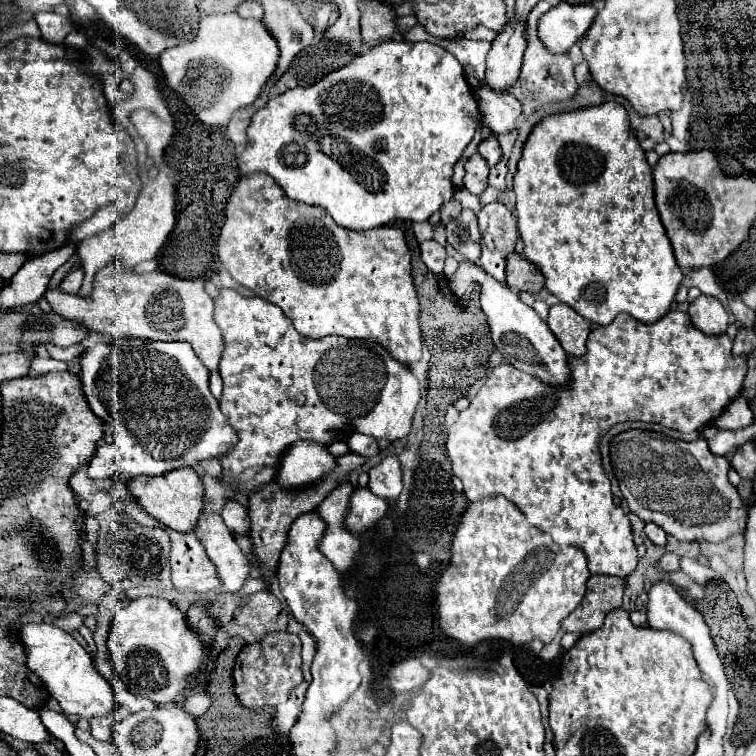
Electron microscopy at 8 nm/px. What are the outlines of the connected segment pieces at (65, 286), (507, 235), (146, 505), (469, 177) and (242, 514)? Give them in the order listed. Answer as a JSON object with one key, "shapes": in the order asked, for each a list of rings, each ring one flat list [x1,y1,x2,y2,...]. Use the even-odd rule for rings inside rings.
{"shapes":[[[73,269,69,271,63,281,61,281,61,289,65,293,77,293,79,287,81,287,81,281,83,281,83,269]],[[503,203,485,205,479,215,481,239,481,267,497,281,505,283,505,259,515,251,517,245,517,227,513,213]],[[179,467,165,475,153,475,153,477,139,475,127,483,127,489,133,495,135,503,145,513,149,513,151,517,155,517,157,521,175,531,193,529,199,513,203,511,203,483,193,467]],[[475,153,473,157,467,159,465,169,467,169,465,179,463,179,465,189,471,191,473,195,481,195,485,191,485,187,487,187,487,177,489,177,487,161,479,153]],[[229,497,223,505,223,521,225,525,231,529,231,533,243,533,249,535,249,515,247,515,247,507,243,507,237,499]]]}

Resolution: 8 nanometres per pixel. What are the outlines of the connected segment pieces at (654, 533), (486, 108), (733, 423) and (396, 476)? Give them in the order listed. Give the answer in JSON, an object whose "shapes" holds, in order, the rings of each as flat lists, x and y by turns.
{"shapes":[[[645,523,645,535,647,535,647,539,649,539,651,543,655,543,655,545,665,545,665,543,667,543,665,531,663,531,659,525,655,525,655,523]],[[481,85,475,93,485,125,489,125,499,135,517,129,521,105,511,93,495,93,485,85]],[[739,395,727,405,725,413,715,419,715,425,719,425,721,429,739,429,741,425,751,425,751,415,753,413,749,409,749,403]],[[397,455,383,457,371,471,369,471,369,489,377,497,397,503,397,497,403,489,401,483,401,463]]]}

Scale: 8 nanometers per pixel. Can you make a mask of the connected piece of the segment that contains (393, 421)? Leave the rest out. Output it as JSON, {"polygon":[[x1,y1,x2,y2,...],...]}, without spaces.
{"polygon":[[221,289,221,297,215,301,215,323,223,333,219,363,219,373,223,377,221,411,239,437,239,441,219,457,223,463,223,481,235,483,235,479,241,477,241,487,247,493,259,489,275,479,281,457,297,441,327,445,345,439,353,431,395,441,409,433,411,419,421,399,419,383,409,367,405,369,405,365,395,361,381,345,333,335,317,341,307,339,295,331,291,319,277,305,261,297,243,297,233,289]]}

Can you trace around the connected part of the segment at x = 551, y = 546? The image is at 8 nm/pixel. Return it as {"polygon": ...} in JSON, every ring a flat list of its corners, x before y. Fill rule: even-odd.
{"polygon":[[487,497,483,501,471,501,467,505,467,509,463,511,463,515,459,519,459,525,457,525,457,531,453,535,451,561,449,561,447,569,443,571,439,583,437,583,437,615,439,615,437,625,447,637,459,641,465,647,477,645,479,641,487,641,487,639,503,639,503,641,509,641,509,643,515,643,515,645,527,645,533,639,539,639,541,643,547,645,557,635,557,631,561,627,561,621,581,603,581,599,587,591,587,579,589,577,591,577,591,573,587,569,587,557,581,549,575,549,575,545,555,545,551,535,543,533,541,529,535,529,533,525,529,525,527,519,523,517,523,511,517,505,511,505,511,501,507,501,507,497]]}

